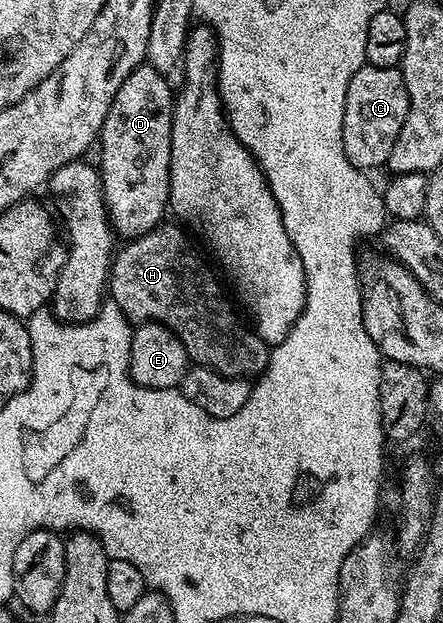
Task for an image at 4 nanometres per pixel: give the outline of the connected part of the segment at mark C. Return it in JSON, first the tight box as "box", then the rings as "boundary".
{"box":[342,64,408,171],"boundary":[[[364,64],[354,79],[350,79],[350,87],[346,91],[346,107],[342,115],[342,143],[346,159],[365,171],[373,171],[379,165],[387,166],[390,151],[394,151],[407,114],[408,92],[403,72],[399,68]]]}

